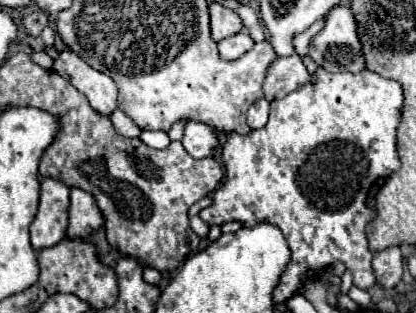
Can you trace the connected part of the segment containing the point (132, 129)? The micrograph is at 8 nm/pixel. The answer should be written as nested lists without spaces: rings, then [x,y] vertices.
[[[119,108],[111,114],[111,122],[113,122],[115,130],[117,130],[121,136],[133,138],[133,136],[139,136],[139,134],[141,134],[139,126],[137,126],[137,124],[133,124],[133,120],[131,120],[127,114],[123,114]]]

